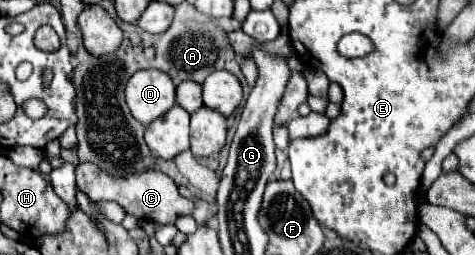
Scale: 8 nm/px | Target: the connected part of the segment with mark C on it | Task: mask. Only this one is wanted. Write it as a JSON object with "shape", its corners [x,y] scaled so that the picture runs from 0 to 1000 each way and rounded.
{"shape":[[[166,635],[162,643],[162,729],[183,776],[246,792],[267,839],[280,839],[293,863],[322,863],[331,878],[364,878],[377,847],[406,831],[406,784],[385,776],[373,753],[368,714],[331,667],[280,675],[280,690],[246,698],[246,690],[229,690],[221,667],[204,659],[204,643],[196,635]]]}

